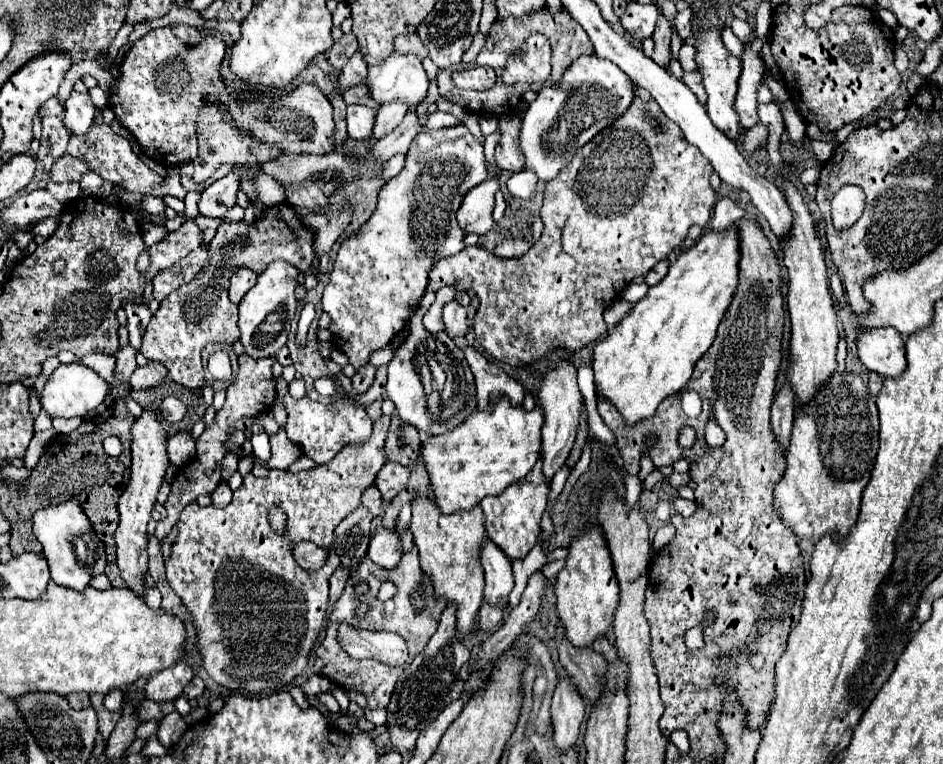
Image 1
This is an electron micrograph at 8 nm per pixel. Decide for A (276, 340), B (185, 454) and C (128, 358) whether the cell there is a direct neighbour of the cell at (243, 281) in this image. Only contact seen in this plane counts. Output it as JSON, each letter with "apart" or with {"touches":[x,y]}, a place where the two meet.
{"A":{"touches":[249,288]},"B":"apart","C":"apart"}

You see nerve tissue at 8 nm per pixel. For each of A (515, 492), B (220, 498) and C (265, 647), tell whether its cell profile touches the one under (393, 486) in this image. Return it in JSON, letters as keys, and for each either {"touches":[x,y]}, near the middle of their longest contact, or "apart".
{"A":"apart","B":"apart","C":{"touches":[378,471]}}

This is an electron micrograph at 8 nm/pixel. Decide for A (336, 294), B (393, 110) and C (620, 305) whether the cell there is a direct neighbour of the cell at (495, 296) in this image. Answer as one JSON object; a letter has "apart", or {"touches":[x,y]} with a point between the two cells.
{"A":{"touches":[439,258]},"B":"apart","C":{"touches":[605,309]}}

